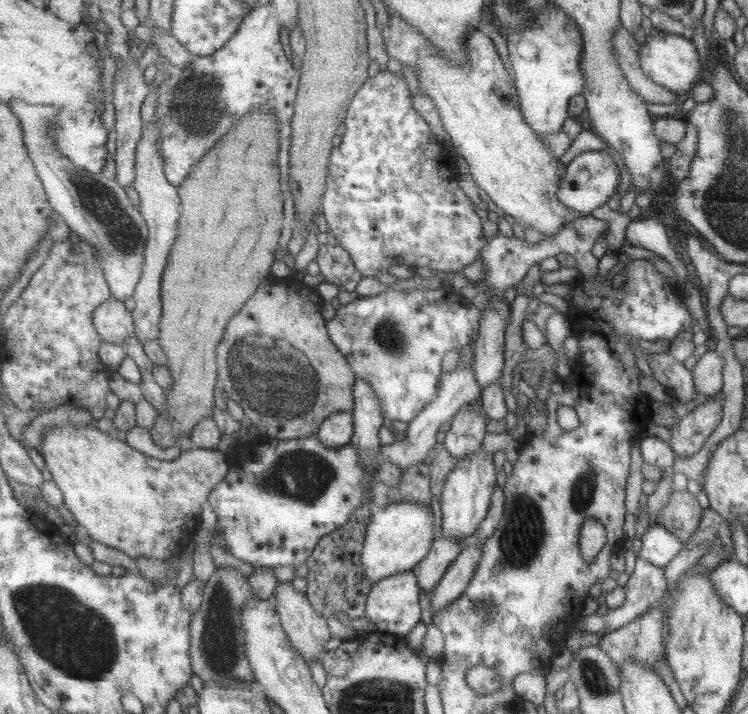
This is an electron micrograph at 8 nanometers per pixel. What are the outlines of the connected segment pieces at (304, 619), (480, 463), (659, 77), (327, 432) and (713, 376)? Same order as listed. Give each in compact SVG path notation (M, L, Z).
M293 582L280 584L278 591L279 613L281 614L283 625L289 632L290 638L293 639L294 646L302 653L302 657L312 665L316 661L323 661L326 654L326 646L332 640L332 632L328 626L328 617L320 614L313 607L310 597L307 593L298 592L293 586Z
M483 449L462 458L458 468L448 477L440 500L443 511L443 537L460 541L473 539L473 534L480 530L482 522L490 514L496 486L498 486L498 472L491 452Z
M653 29L648 35L643 46L639 46L640 70L646 76L664 86L672 94L682 95L690 92L703 79L700 69L700 54L692 39L684 38L679 34Z
M338 412L333 414L319 432L320 440L330 448L349 445L355 435L355 413Z
M712 347L704 353L694 368L692 368L692 380L697 394L712 397L720 392L722 387L723 358Z

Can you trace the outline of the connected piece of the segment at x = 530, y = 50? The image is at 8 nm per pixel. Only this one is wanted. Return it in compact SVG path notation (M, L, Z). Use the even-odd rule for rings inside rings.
M550 4L545 6L543 14L535 18L524 30L515 30L508 36L509 54L512 66L517 76L517 86L522 109L526 112L526 122L546 141L551 134L556 134L569 117L570 101L584 94L586 89L586 72L582 71L582 57L585 56L585 36L581 34L580 26L566 14L561 7Z

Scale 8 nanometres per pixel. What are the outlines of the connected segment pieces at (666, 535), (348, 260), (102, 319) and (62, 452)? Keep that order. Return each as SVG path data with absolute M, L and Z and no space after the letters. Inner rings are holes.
M659 523L650 525L641 541L642 548L638 557L662 569L666 568L672 559L683 551L684 546L682 541Z
M326 243L320 245L316 258L326 282L339 286L342 291L356 292L362 282L362 273L357 269L353 255L344 246Z
M114 296L97 310L94 320L105 342L126 345L137 334L135 314Z
M57 424L47 430L40 449L55 481L65 492L66 503L76 520L89 532L93 541L126 552L134 560L142 557L168 562L184 553L184 524L186 532L194 532L194 520L200 520L206 502L231 471L225 452L219 449L195 447L184 452L178 460L167 461L148 456L128 444L125 438L102 432L93 424Z

